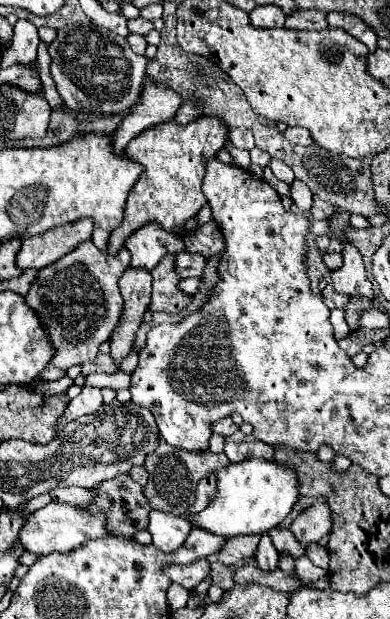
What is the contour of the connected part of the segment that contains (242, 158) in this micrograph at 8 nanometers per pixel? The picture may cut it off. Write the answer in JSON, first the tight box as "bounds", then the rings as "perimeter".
{"bounds":[225,142,251,168],"perimeter":[[[227,142],[225,144],[225,148],[231,152],[231,156],[233,156],[233,162],[237,164],[237,166],[243,166],[243,168],[249,168],[249,164],[251,164],[251,158],[249,158],[249,152],[245,152],[245,150],[239,150],[239,148],[235,148],[231,142]]]}

